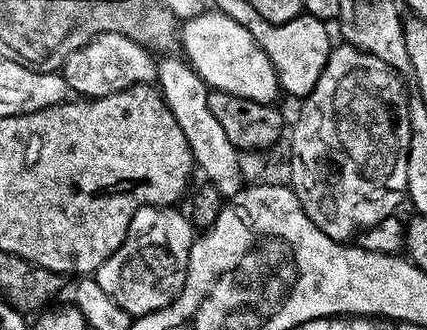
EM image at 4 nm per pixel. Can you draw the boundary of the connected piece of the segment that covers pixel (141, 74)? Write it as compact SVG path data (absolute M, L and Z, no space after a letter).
M98 32L87 46L67 58L63 75L78 97L96 98L122 92L136 84L153 84L157 79L157 60L150 49L123 34Z

